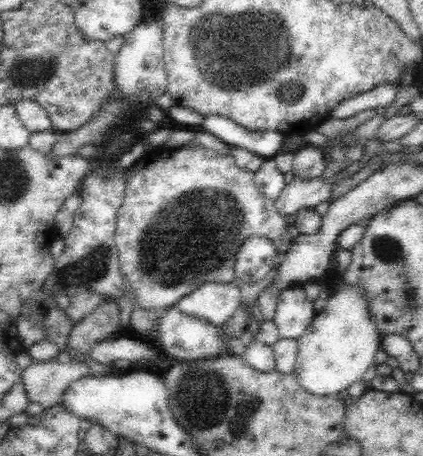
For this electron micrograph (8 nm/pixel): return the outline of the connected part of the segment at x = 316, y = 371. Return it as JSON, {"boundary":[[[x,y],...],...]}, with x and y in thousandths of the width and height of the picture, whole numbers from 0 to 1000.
{"boundary":[[[792,601],[780,607],[794,621],[780,636],[771,669],[702,743],[702,785],[693,814],[704,840],[747,868],[797,866],[820,855],[875,809],[884,776],[901,765],[903,735],[872,689],[861,640],[851,632],[818,627]]]}

